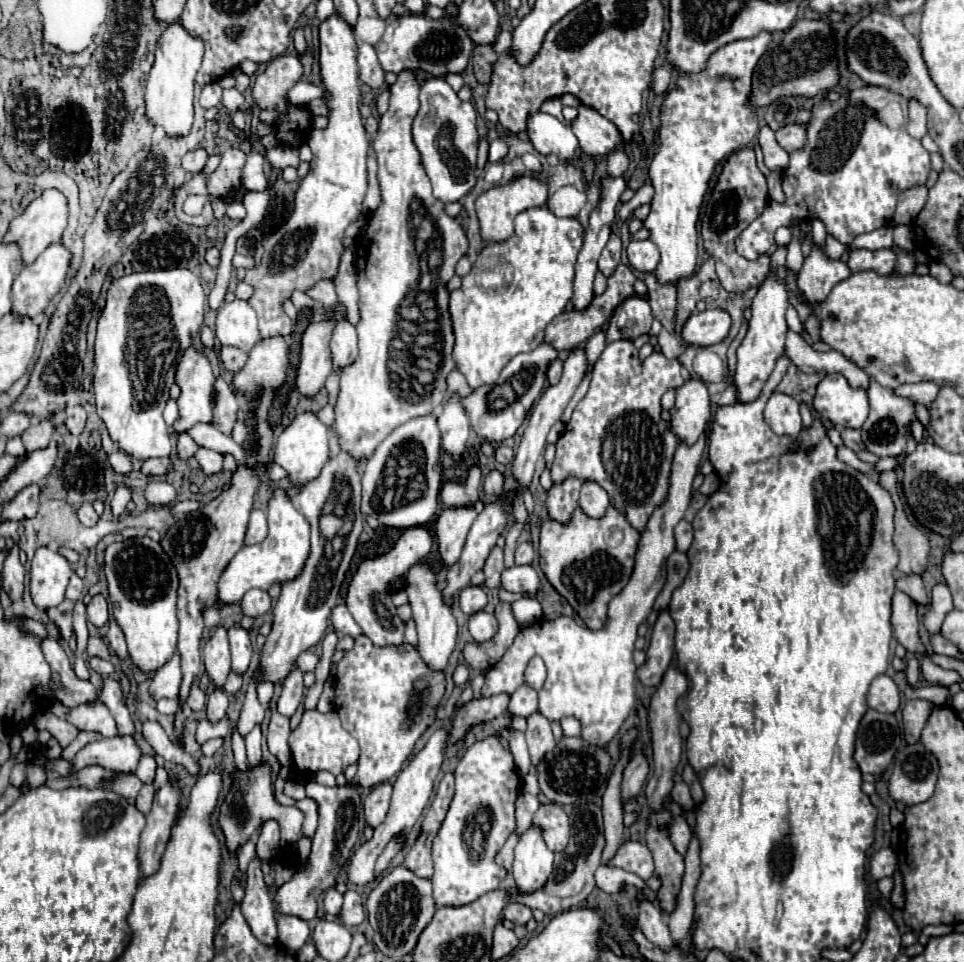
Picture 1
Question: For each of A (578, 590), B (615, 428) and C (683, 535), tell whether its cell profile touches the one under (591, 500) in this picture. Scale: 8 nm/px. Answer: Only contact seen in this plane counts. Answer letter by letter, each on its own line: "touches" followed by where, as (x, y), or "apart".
A: touches (590, 515)
B: touches (601, 487)
C: apart

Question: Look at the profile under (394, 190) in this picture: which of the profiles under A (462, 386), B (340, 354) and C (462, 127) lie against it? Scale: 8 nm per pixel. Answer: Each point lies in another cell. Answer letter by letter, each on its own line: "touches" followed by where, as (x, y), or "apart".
A: touches (447, 378)
B: touches (357, 347)
C: touches (419, 150)

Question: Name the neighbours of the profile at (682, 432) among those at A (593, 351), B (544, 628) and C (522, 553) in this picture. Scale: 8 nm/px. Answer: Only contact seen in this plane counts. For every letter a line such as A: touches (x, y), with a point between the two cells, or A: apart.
A: apart
B: touches (697, 438)
C: apart

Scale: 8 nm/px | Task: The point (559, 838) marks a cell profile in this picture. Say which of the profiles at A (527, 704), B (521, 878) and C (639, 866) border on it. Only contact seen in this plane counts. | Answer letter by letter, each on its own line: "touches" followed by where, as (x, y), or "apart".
A: apart
B: touches (543, 838)
C: apart

